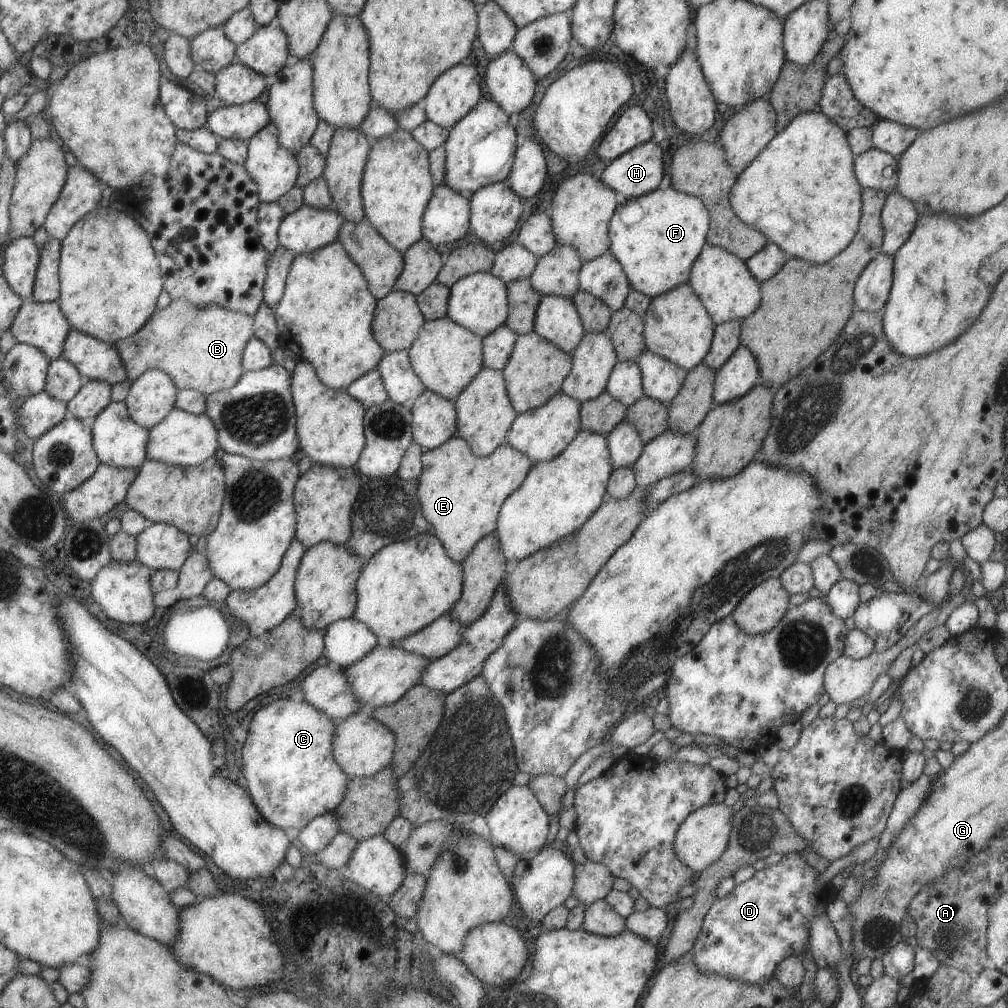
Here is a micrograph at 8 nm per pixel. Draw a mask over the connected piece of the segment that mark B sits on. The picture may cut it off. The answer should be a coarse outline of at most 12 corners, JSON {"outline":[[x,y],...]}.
{"outline":[[171,299],[112,345],[207,396],[235,385],[251,316]]}

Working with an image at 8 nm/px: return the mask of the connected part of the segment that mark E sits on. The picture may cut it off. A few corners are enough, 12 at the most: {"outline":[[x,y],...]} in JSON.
{"outline":[[506,441],[423,450],[423,517],[461,563],[532,464]]}

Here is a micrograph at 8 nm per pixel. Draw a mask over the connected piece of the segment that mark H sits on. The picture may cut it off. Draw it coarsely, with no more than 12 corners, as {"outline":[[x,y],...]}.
{"outline":[[647,140],[599,179],[620,199],[656,190],[661,148]]}

